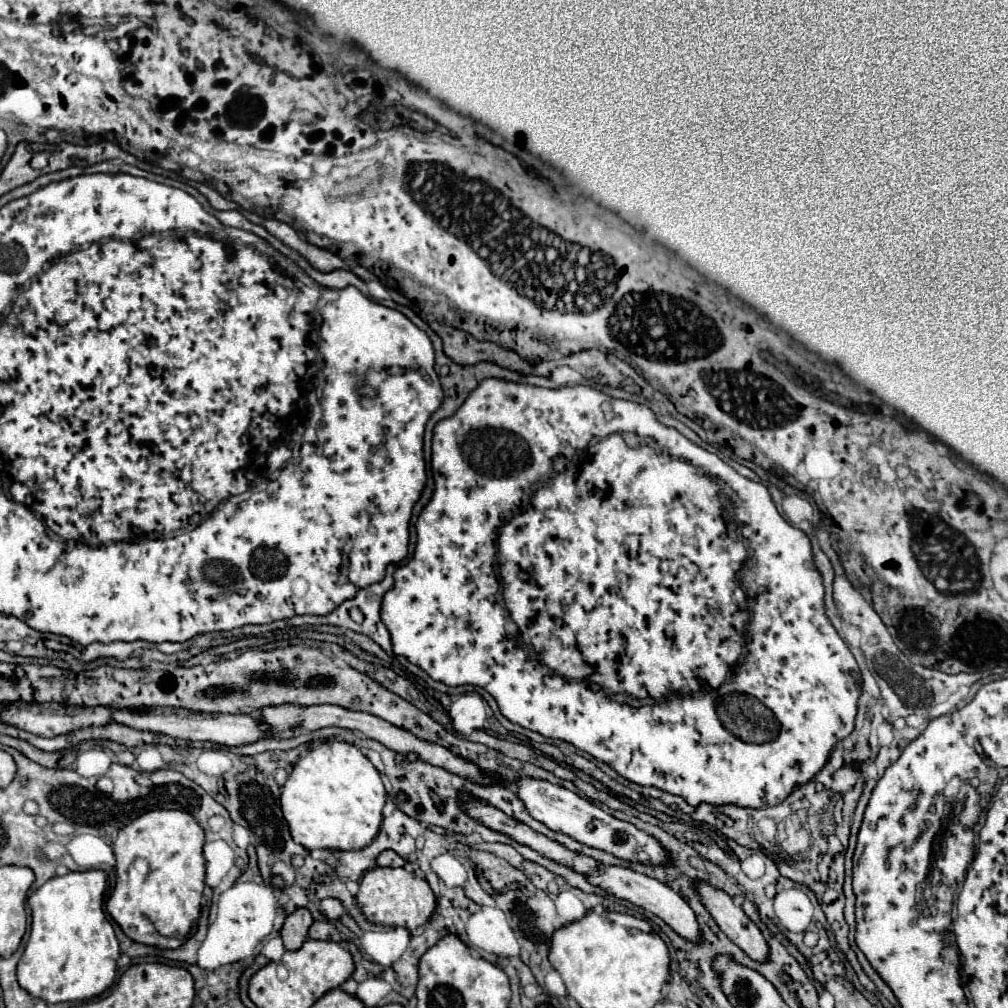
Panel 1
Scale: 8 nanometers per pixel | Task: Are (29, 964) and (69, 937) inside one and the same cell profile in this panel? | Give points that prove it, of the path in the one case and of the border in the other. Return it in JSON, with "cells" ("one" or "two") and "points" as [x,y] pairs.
{"cells":"one","points":[[48,946]]}

